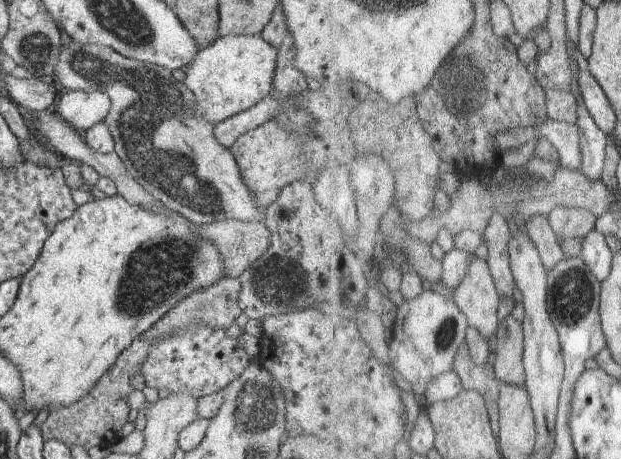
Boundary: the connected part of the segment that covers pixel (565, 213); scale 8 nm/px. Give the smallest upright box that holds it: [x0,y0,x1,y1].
[550,206,599,238]

